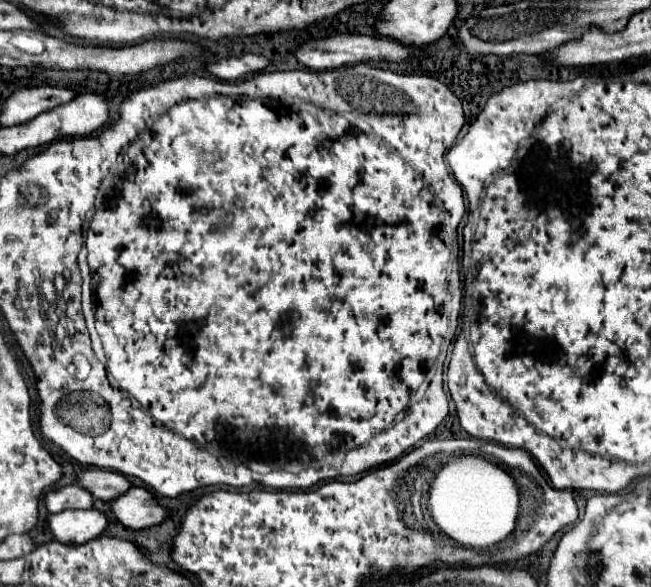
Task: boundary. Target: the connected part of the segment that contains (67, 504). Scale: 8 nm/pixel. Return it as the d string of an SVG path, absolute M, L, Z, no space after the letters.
M79 484L59 488L45 496L45 504L51 514L57 514L67 508L91 508L93 500L95 500L93 494L83 486L79 488Z

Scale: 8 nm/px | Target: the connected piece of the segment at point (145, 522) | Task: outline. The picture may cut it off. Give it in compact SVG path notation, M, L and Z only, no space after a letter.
M131 488L127 494L119 496L119 500L111 502L115 518L133 530L151 528L169 518L169 512L159 506L153 492L147 488Z

